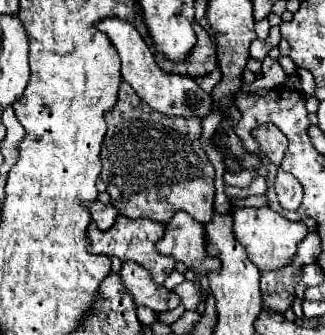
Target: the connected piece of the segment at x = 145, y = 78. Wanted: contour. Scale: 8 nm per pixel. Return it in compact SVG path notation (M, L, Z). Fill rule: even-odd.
M103 18L101 22L95 24L95 28L99 32L103 32L111 40L115 50L119 52L123 80L153 110L163 112L167 116L197 116L197 118L205 118L205 116L211 114L211 106L213 106L211 104L211 96L207 92L203 92L201 86L197 86L197 82L193 78L161 70L155 64L149 46L143 42L143 38L139 36L139 32L133 28L131 22L121 20L121 18Z

